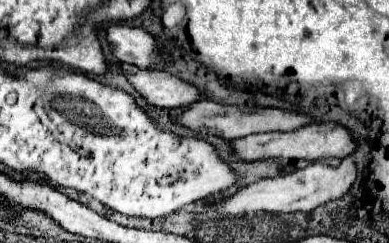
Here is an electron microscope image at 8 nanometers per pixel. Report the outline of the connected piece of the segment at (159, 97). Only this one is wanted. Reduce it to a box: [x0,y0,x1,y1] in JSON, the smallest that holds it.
[123,64,205,108]

